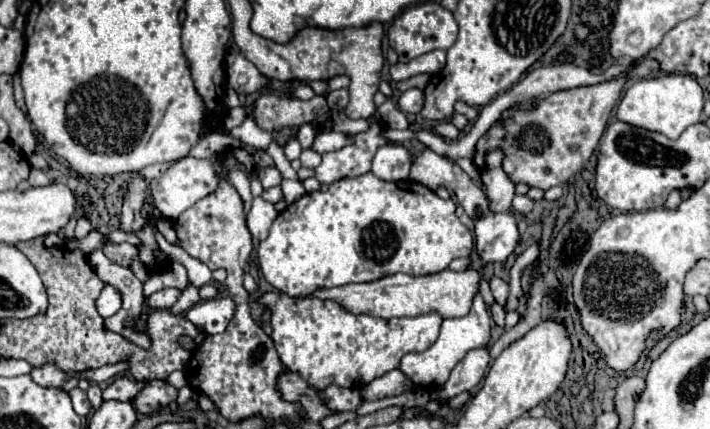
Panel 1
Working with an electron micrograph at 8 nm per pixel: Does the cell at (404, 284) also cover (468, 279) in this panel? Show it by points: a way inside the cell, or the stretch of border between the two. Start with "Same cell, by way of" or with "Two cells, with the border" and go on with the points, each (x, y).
Same cell, by way of (434, 285)

